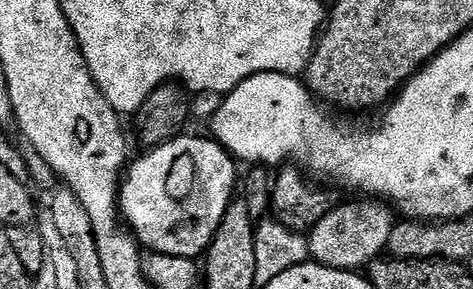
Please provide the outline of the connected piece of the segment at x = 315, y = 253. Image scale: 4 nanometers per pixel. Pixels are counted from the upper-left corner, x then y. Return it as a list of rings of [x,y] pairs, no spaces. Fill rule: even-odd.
[[[360,199],[349,205],[337,204],[313,229],[308,238],[311,258],[331,269],[358,271],[377,260],[389,245],[394,213],[379,199]]]

